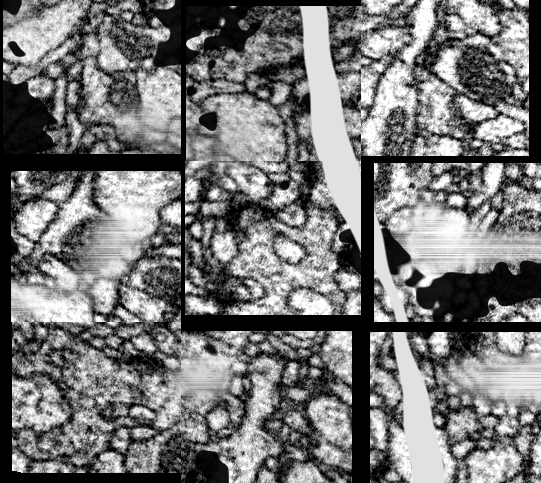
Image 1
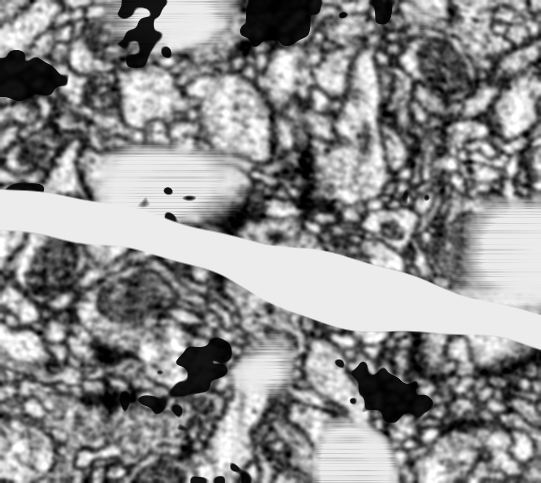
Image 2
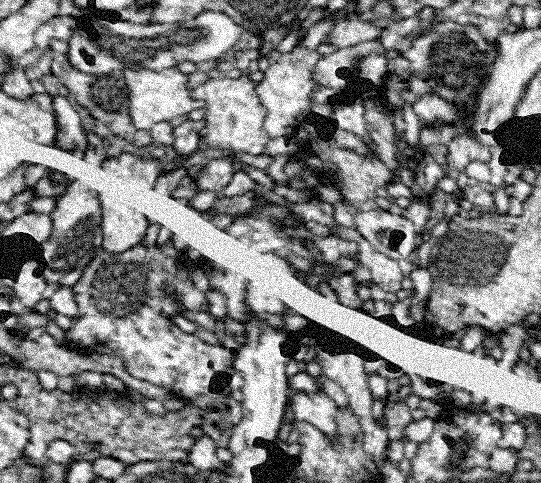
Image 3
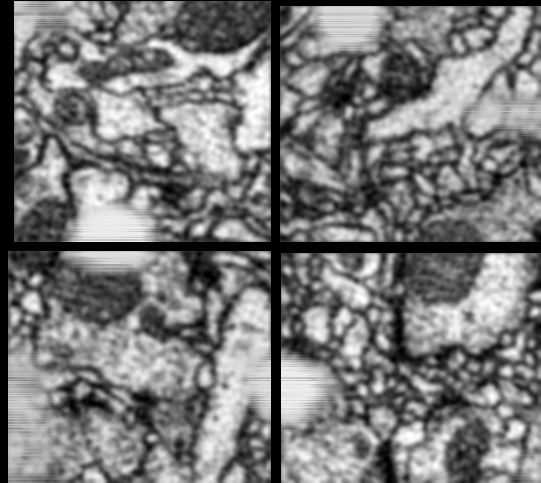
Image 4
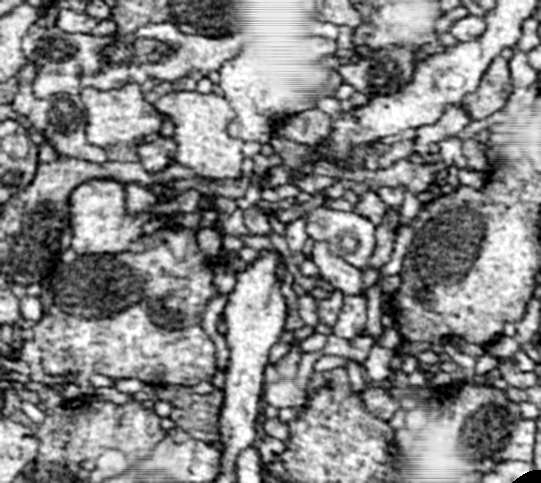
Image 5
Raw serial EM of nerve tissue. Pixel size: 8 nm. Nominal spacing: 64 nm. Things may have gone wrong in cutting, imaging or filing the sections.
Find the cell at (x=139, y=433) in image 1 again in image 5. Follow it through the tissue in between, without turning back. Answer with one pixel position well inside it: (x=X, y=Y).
(x=113, y=464)

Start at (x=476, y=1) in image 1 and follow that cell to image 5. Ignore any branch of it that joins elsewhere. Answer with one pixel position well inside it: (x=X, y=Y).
(x=335, y=9)

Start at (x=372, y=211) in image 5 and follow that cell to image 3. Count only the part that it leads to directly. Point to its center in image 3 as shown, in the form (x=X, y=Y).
(x=418, y=214)

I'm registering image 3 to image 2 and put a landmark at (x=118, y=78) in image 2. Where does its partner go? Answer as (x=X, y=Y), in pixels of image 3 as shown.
(x=124, y=81)

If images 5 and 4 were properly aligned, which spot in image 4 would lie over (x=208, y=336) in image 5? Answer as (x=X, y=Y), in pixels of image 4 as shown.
(x=196, y=349)

